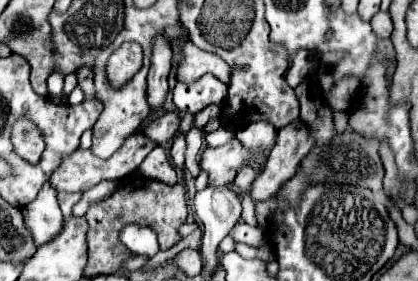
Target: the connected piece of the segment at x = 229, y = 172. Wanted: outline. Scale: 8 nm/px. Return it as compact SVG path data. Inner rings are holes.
M232 138L228 144L218 148L208 146L200 156L200 168L208 174L210 186L228 186L250 158L252 152Z

